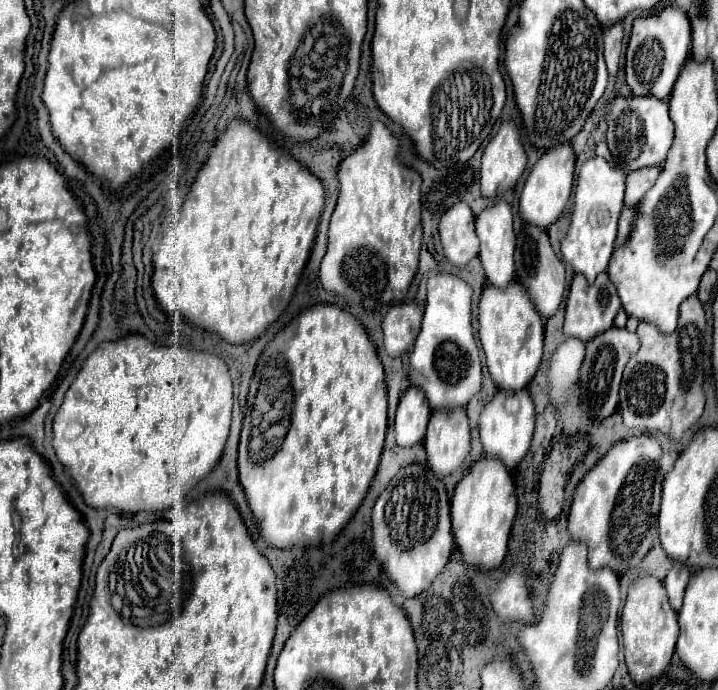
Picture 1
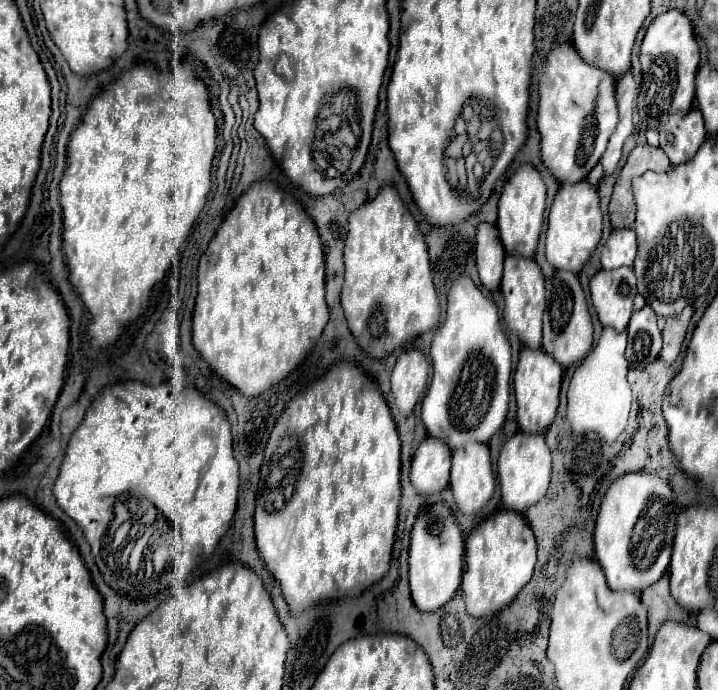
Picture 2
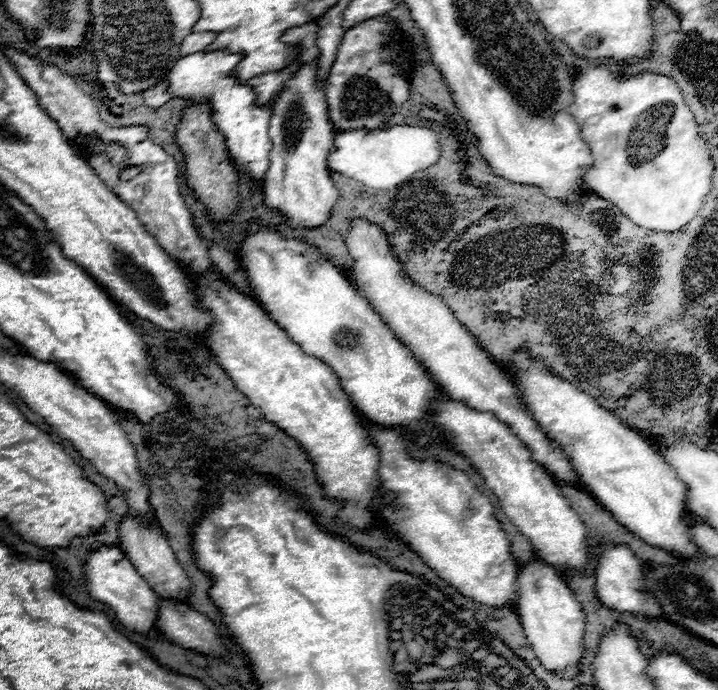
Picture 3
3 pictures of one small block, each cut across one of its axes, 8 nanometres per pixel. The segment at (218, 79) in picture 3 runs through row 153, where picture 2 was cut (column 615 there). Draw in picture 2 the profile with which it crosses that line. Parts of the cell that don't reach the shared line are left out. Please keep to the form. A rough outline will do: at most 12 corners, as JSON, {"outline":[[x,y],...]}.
{"outline":[[630,228],[612,230],[602,246],[604,270],[632,266],[636,234]]}

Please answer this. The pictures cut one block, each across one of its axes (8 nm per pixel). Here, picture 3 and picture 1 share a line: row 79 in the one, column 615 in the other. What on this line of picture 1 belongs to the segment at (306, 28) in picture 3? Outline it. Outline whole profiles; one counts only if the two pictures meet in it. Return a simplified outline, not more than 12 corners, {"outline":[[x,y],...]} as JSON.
{"outline":[[606,272],[576,274],[564,336],[594,338],[612,328],[620,298]]}

